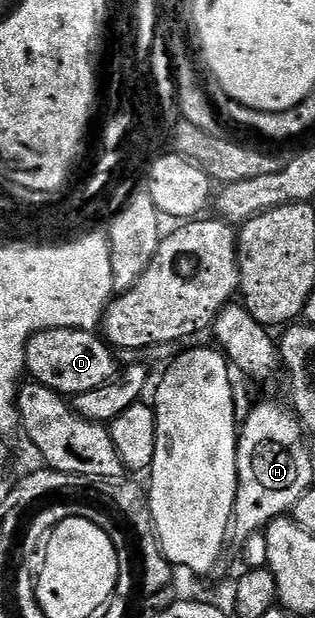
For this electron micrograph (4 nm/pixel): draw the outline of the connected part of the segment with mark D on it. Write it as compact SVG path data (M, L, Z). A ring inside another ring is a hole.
M51 328L29 337L29 343L25 345L25 370L36 385L51 388L62 396L76 396L114 381L119 374L116 356L114 347L100 333L75 328Z

